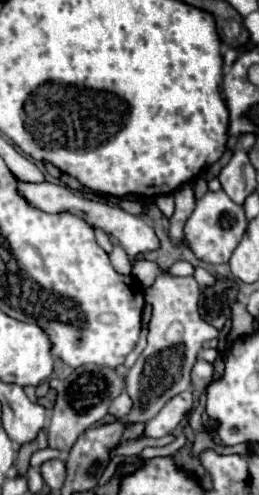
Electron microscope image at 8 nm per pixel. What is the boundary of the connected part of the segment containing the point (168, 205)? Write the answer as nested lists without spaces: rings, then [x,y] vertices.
[[[160,195],[158,199],[156,199],[156,205],[158,205],[158,209],[170,219],[172,215],[174,215],[174,197],[172,195]]]

